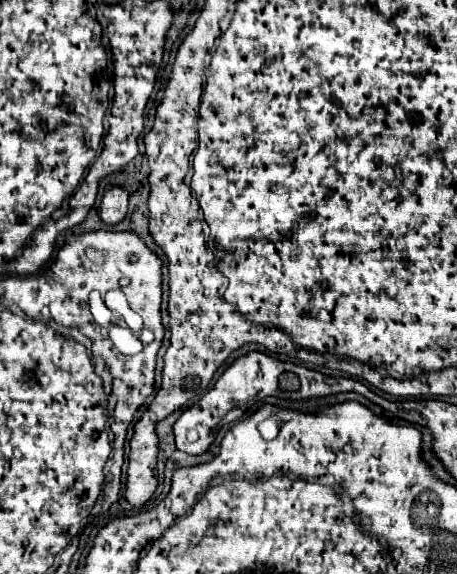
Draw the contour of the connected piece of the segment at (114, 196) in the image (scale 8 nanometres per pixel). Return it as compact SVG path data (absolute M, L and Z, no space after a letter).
M119 185L111 187L103 195L103 201L101 201L101 207L99 207L101 219L107 225L115 225L115 223L123 221L123 217L127 213L127 199L129 199L129 193L123 187L119 187Z

